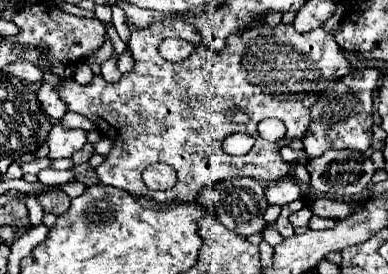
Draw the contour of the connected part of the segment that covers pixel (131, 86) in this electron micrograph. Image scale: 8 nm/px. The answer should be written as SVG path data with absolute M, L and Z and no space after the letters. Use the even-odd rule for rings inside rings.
M182 16L162 20L146 30L130 28L130 32L128 46L136 60L136 68L130 74L124 74L116 84L108 84L102 76L94 76L88 86L78 86L68 78L60 88L60 98L66 102L68 110L96 122L98 132L114 142L106 160L96 168L98 178L104 184L156 202L194 202L206 186L234 176L274 182L292 174L290 164L282 160L278 150L292 138L302 138L306 134L310 124L310 104L306 104L306 98L312 98L304 96L304 106L298 102L294 106L292 96L300 92L322 92L328 80L336 80L350 72L350 62L342 48L336 44L334 36L322 28L300 34L294 26L280 24L276 30L270 30L262 24L230 36L222 52L206 48L202 36L198 36L196 28L186 24ZM166 36L190 40L196 48L186 60L172 64L158 54L158 44ZM312 82L318 82L318 88L312 88ZM234 104L248 110L248 124L230 124L224 110ZM264 118L278 118L284 122L286 136L278 142L260 138L256 126ZM232 132L246 132L256 140L248 154L230 156L222 150L222 140ZM156 162L170 164L176 170L178 178L172 190L156 192L146 188L142 170Z

